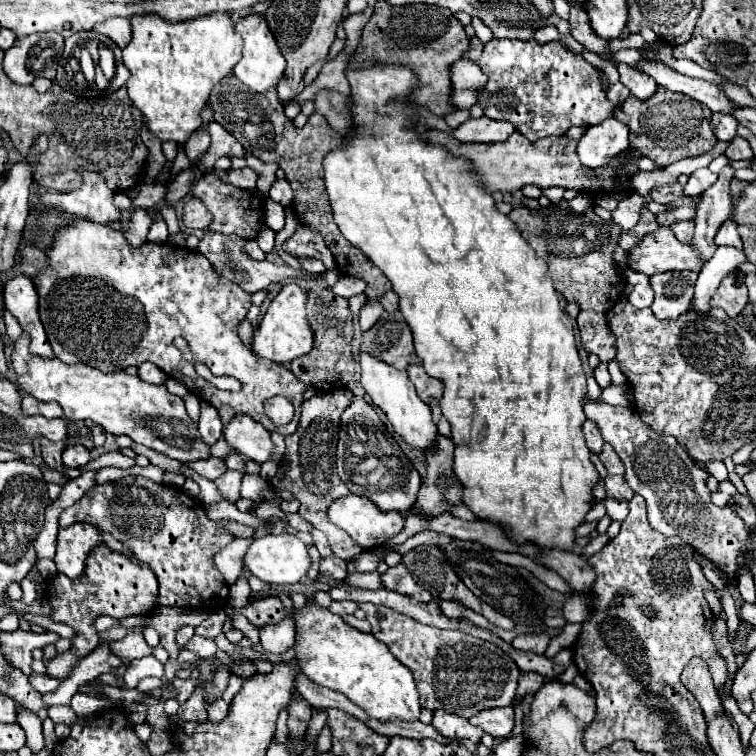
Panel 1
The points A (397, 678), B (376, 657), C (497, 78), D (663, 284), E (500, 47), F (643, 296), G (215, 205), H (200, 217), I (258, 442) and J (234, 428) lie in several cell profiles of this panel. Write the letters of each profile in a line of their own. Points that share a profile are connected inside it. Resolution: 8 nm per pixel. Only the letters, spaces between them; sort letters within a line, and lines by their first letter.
A B
C E
D
F
G
H
I J

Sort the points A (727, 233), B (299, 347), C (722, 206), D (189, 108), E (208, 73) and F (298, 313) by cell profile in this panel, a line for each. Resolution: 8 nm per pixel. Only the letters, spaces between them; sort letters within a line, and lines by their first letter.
A
B F
C
D E

